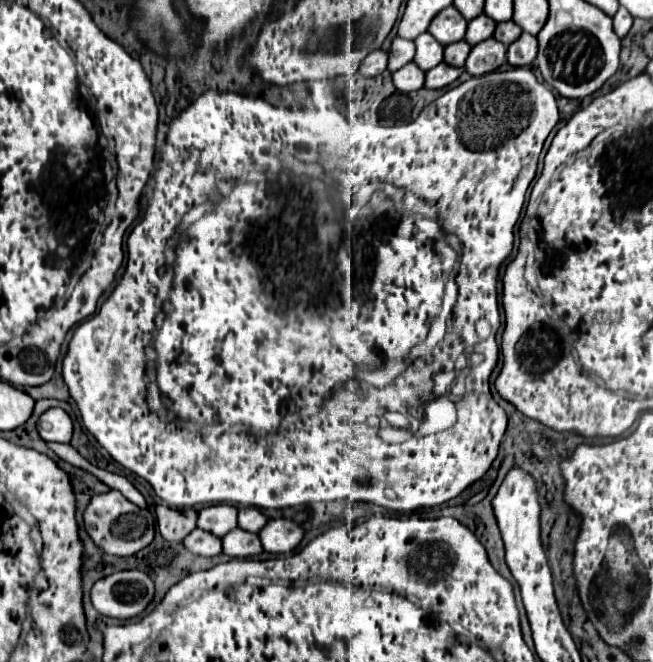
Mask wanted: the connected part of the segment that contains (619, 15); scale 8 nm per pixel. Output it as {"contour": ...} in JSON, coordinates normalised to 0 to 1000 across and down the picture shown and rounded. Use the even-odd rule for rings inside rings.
{"contour":[[[946,12],[946,18],[937,24],[937,33],[940,33],[940,48],[956,57],[962,51],[962,45],[968,42],[968,24],[962,21],[959,12]]]}

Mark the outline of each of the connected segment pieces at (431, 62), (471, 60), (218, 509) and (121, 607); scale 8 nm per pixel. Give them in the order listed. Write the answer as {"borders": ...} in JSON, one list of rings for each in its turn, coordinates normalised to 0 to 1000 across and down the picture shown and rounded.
{"borders":[[[[649,48],[649,51],[643,51],[637,60],[634,60],[634,66],[637,66],[637,85],[634,85],[634,94],[640,97],[640,103],[643,106],[658,106],[658,103],[665,103],[668,97],[674,97],[680,88],[680,69],[674,69],[674,63],[668,60],[668,57],[662,57],[655,48]]],[[[747,57],[738,60],[738,66],[723,69],[711,106],[723,115],[738,115],[760,106],[772,91],[775,91],[775,69],[766,66],[760,57]]],[[[331,761],[331,764],[315,764],[303,773],[303,789],[300,795],[306,801],[315,801],[334,813],[340,813],[346,804],[361,798],[361,764],[352,761]]],[[[187,861],[144,879],[141,915],[168,934],[196,937],[211,931],[236,903],[236,882],[217,861]]]]}

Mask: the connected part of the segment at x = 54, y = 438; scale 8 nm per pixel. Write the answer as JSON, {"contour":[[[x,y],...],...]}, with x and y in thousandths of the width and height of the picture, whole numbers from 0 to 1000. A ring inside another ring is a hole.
{"contour":[[[77,616],[58,631],[58,656],[70,668],[107,668],[110,634],[95,616]]]}

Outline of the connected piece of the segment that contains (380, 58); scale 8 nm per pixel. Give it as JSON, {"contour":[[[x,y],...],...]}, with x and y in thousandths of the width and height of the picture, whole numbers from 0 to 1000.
{"contour":[[[576,76],[576,79],[567,79],[560,85],[560,91],[554,91],[548,112],[554,112],[554,115],[579,115],[579,112],[585,112],[591,106],[591,100],[594,100],[591,79]]]}

